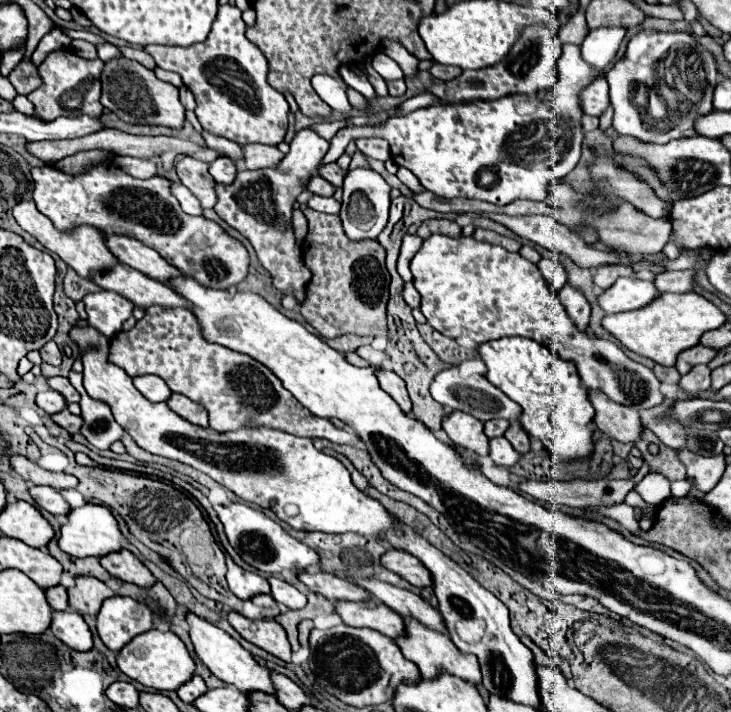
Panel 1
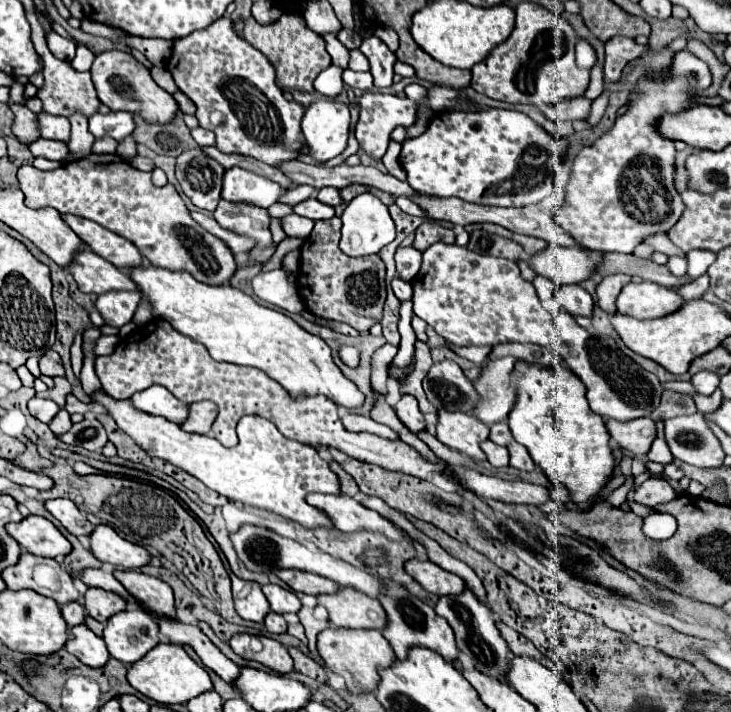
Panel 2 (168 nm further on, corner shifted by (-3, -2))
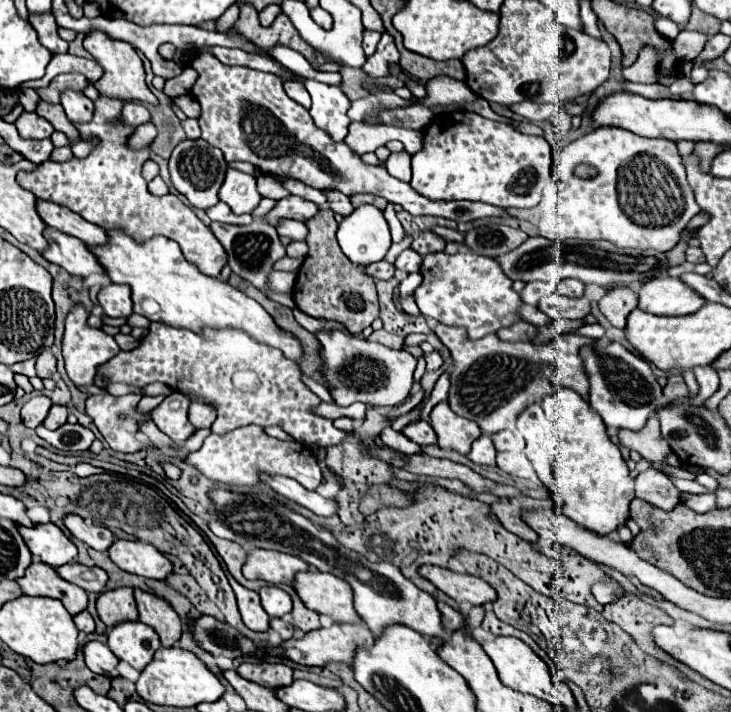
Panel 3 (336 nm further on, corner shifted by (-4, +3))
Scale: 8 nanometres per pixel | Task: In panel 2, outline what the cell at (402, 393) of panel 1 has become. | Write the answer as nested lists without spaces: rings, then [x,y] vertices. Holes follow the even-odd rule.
[[[403,394],[401,400],[395,404],[395,412],[399,416],[399,420],[411,430],[411,432],[419,432],[425,428],[425,418],[419,410],[417,398],[411,394]]]

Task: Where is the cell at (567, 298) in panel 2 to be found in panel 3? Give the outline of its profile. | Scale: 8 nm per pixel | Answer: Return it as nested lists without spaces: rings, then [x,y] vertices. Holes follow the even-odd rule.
[[[562,279],[558,283],[558,293],[564,297],[582,297],[584,295],[584,283],[578,279]]]

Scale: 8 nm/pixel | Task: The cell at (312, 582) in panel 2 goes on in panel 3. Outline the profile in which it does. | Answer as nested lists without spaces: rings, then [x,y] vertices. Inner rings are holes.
[[[254,549],[248,553],[244,561],[242,575],[246,579],[262,579],[274,585],[280,585],[280,583],[290,585],[292,577],[304,569],[308,569],[308,565],[304,565],[304,561],[300,561],[298,557],[292,557],[280,551]]]

